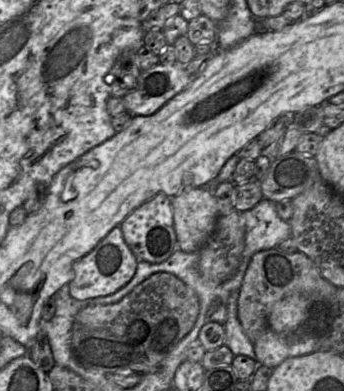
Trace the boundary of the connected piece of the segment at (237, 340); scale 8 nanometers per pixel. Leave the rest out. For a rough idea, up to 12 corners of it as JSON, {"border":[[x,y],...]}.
{"border":[[239,292],[227,302],[224,344],[234,356],[256,360],[254,345],[237,315]]}

